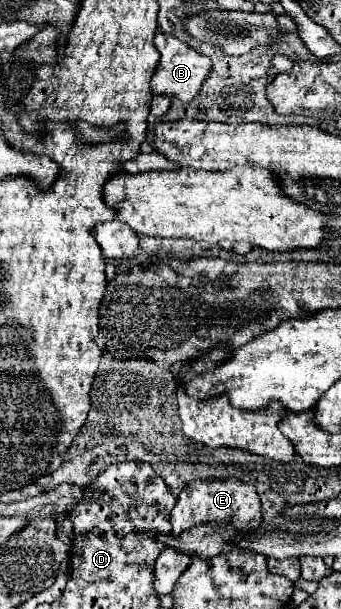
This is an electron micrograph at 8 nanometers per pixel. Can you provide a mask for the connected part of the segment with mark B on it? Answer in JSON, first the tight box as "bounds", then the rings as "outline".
{"bounds":[152,33,212,103],"outline":[[[156,33],[154,37],[154,45],[160,51],[160,63],[152,75],[152,93],[156,95],[172,95],[178,97],[180,101],[188,103],[194,99],[194,95],[200,91],[202,83],[206,81],[208,73],[212,71],[212,61],[206,55],[200,55],[198,51],[194,51],[192,47],[188,47],[184,41],[166,35],[166,33]]]}

